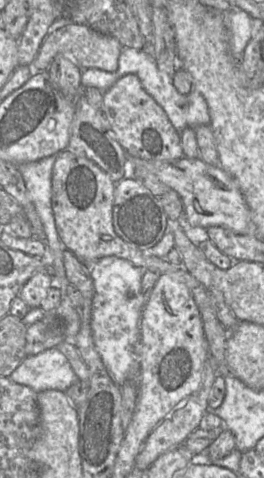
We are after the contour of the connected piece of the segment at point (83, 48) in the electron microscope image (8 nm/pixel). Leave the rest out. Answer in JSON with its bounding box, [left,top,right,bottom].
[33,22,122,72]

